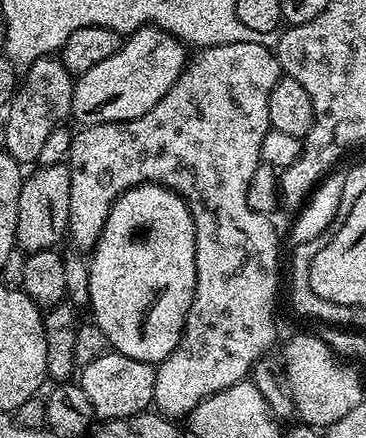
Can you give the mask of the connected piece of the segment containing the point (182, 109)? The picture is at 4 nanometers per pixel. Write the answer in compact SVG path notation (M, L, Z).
M229 43L228 45L208 45L200 48L199 53L190 58L183 74L173 83L166 95L153 107L153 111L145 111L132 121L118 121L117 123L101 123L100 125L89 125L80 128L71 138L71 152L69 154L69 166L71 170L71 182L69 183L69 215L68 223L65 226L66 232L71 232L71 241L76 250L90 251L99 242L101 231L105 227L105 219L111 210L111 204L118 199L119 194L127 189L132 189L138 185L152 184L164 185L166 189L174 189L184 201L187 202L189 211L193 215L195 224L195 262L197 263L197 283L195 284L195 298L189 307L187 322L183 328L183 334L179 340L178 347L169 354L164 361L158 362L155 374L157 375L157 387L155 388L154 408L162 413L164 417L172 419L190 418L191 413L199 403L209 399L211 395L217 395L217 391L225 391L233 387L239 381L244 380L259 364L263 353L275 341L275 300L279 297L279 265L281 265L281 255L273 255L273 251L281 249L269 249L267 241L268 220L255 217L255 211L249 207L247 202L247 188L251 182L251 176L255 174L255 169L261 163L259 152L263 136L269 131L266 116L243 118L243 105L252 105L259 111L266 110L269 91L279 82L281 70L279 58L266 45L257 43Z

